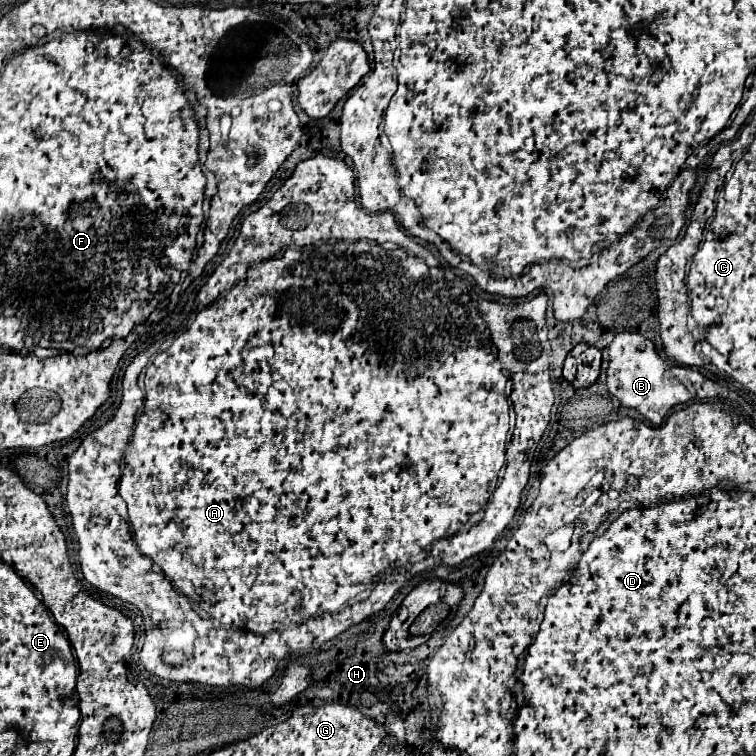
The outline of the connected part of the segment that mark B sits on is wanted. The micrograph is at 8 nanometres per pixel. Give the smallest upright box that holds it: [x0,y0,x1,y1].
[608,331,728,425]

